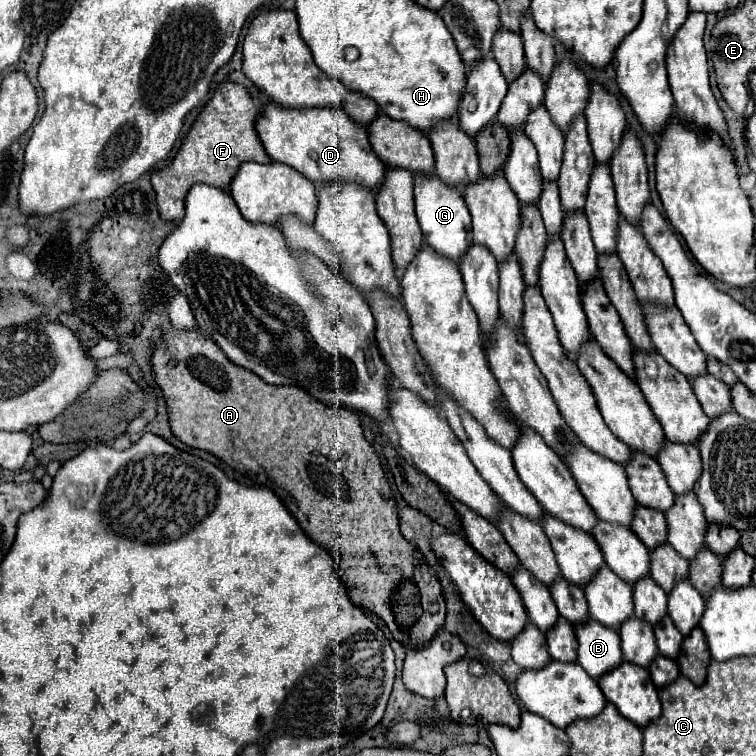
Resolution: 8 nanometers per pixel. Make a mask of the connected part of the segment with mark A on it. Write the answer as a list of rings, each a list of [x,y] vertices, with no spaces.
[[[166,330],[162,334],[162,340],[166,342],[166,346],[154,350],[152,368],[158,386],[166,396],[172,432],[186,446],[206,450],[240,472],[254,472],[256,484],[272,488],[298,520],[302,530],[316,544],[332,552],[336,560],[336,574],[344,578],[350,600],[356,606],[368,608],[372,614],[388,622],[388,612],[392,612],[394,596],[398,594],[402,582],[414,580],[422,598],[424,614],[410,630],[410,646],[422,648],[432,640],[432,636],[444,630],[446,602],[440,582],[434,570],[416,552],[416,546],[410,544],[400,532],[398,504],[392,496],[380,458],[374,446],[364,436],[358,414],[348,408],[330,408],[326,404],[320,404],[296,386],[264,384],[264,380],[260,380],[250,370],[232,364],[226,354],[214,344],[214,340],[208,340],[204,334],[200,334],[200,330]]]

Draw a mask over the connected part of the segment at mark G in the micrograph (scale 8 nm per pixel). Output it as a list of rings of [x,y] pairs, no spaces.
[[[434,176],[432,180],[414,182],[414,200],[416,200],[416,216],[426,244],[442,258],[460,264],[466,250],[472,246],[470,216],[462,192],[452,192],[452,188],[444,188],[444,184],[440,184],[440,180],[436,180]]]

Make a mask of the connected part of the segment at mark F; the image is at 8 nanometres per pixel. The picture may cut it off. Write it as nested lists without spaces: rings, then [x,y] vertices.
[[[224,82],[214,90],[212,100],[206,104],[202,114],[196,118],[188,132],[180,152],[168,168],[152,174],[152,186],[158,198],[158,210],[162,220],[182,220],[186,214],[186,196],[194,184],[208,184],[218,190],[228,190],[232,178],[244,162],[270,164],[262,140],[256,132],[256,120],[260,110],[254,106],[248,92],[234,82]]]

